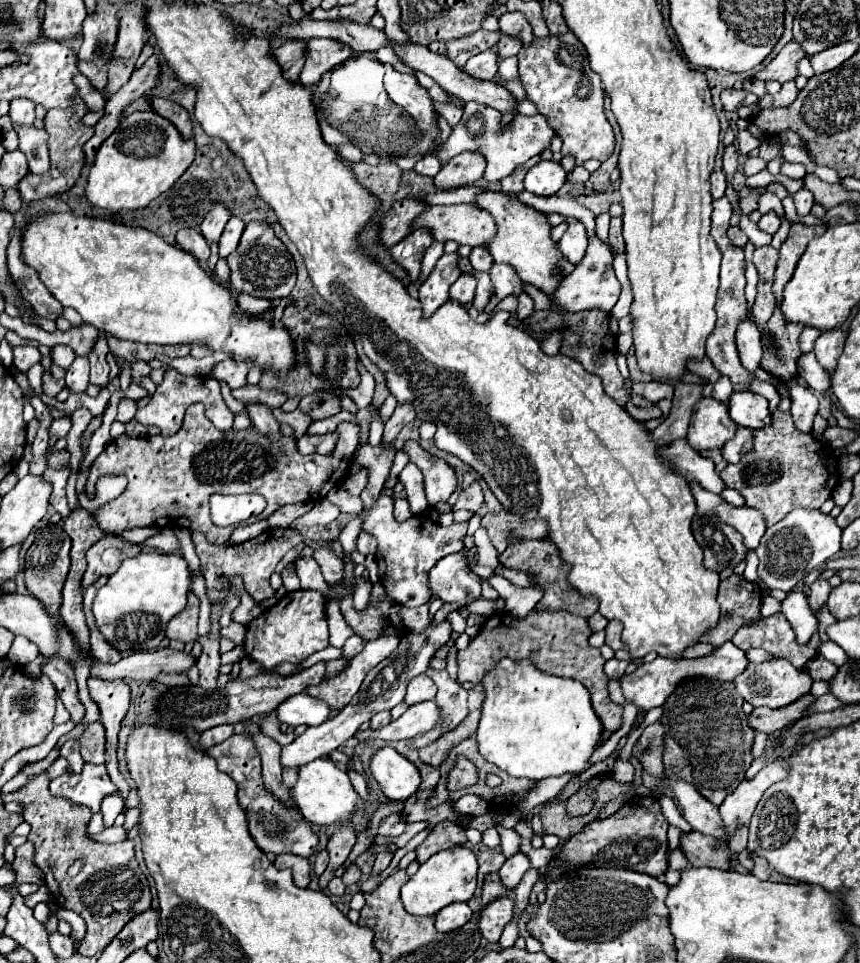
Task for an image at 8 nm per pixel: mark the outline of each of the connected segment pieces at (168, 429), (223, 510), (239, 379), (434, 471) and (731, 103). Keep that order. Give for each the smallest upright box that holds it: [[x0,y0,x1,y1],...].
[[135,369,233,435],[211,495,265,525],[213,359,249,389],[405,441,457,505],[721,89,759,111]]

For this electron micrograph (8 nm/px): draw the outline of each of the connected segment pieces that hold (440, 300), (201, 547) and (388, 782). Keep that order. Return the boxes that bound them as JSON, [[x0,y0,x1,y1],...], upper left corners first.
[[419,253,459,317],[191,529,305,627],[369,747,421,801]]

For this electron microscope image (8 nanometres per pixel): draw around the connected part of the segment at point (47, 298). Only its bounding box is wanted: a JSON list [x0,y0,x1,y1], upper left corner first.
[7,225,63,321]

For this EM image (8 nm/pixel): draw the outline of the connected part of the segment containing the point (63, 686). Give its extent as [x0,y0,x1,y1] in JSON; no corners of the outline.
[41,657,85,725]

